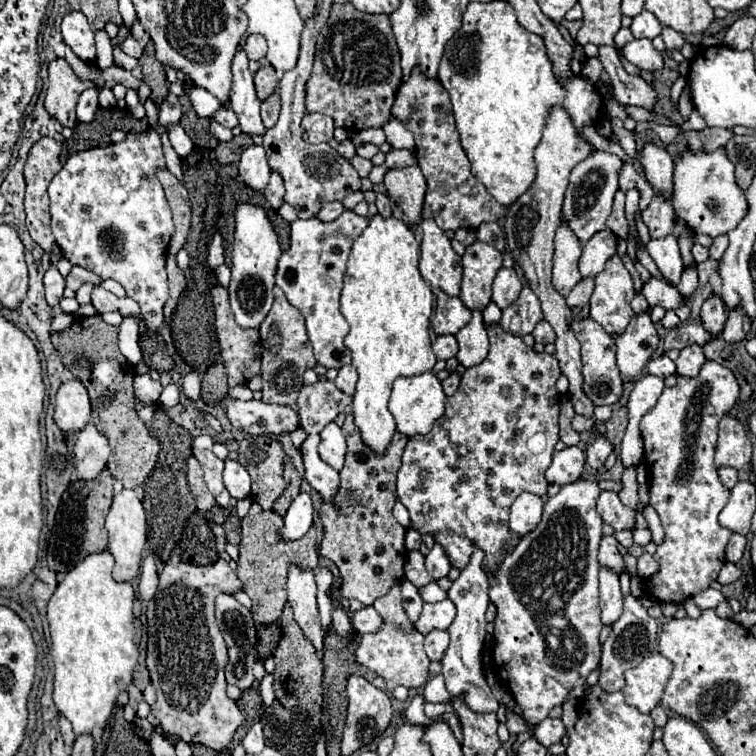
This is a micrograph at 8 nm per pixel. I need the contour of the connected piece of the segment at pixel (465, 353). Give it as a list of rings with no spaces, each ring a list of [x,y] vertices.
[[[479,310],[473,312],[471,322],[467,326],[463,326],[455,334],[455,338],[459,342],[457,360],[465,368],[473,368],[475,364],[481,364],[487,358],[489,338],[487,338],[487,328],[483,324],[483,318],[481,318],[481,312]]]

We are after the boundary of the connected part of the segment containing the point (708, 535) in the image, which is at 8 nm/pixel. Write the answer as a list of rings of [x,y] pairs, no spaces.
[[[705,362],[697,378],[679,376],[673,388],[665,388],[657,406],[647,412],[641,420],[641,436],[645,442],[645,466],[649,468],[649,502],[657,510],[663,530],[665,542],[657,546],[653,558],[659,562],[659,574],[649,578],[645,584],[645,592],[659,602],[683,602],[701,590],[709,588],[709,584],[717,578],[719,570],[725,564],[725,546],[731,538],[731,530],[723,528],[717,520],[719,512],[725,508],[729,500],[729,490],[721,484],[717,466],[713,464],[715,444],[717,444],[717,424],[721,416],[725,416],[739,396],[739,384],[733,372],[717,362]]]

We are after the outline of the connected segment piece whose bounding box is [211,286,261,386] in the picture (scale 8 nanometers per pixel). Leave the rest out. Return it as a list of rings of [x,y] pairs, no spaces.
[[[213,286],[211,288],[211,300],[215,308],[215,326],[217,338],[220,346],[223,366],[229,376],[229,386],[241,386],[247,384],[253,376],[259,374],[261,366],[261,346],[259,346],[259,330],[255,328],[239,328],[239,324],[233,318],[233,312],[229,308],[229,296],[223,286]]]

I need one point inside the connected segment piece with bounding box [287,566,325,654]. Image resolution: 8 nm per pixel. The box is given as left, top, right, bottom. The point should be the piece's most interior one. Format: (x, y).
(301, 585)

